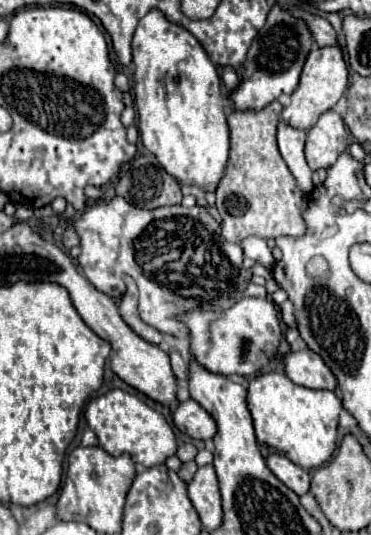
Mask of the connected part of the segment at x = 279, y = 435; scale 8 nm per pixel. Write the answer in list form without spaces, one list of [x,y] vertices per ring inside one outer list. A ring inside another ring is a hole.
[[[271,371],[251,381],[247,401],[259,443],[283,453],[303,469],[319,467],[333,455],[339,413],[343,409],[335,391],[307,389],[303,385],[295,385],[285,373]]]

